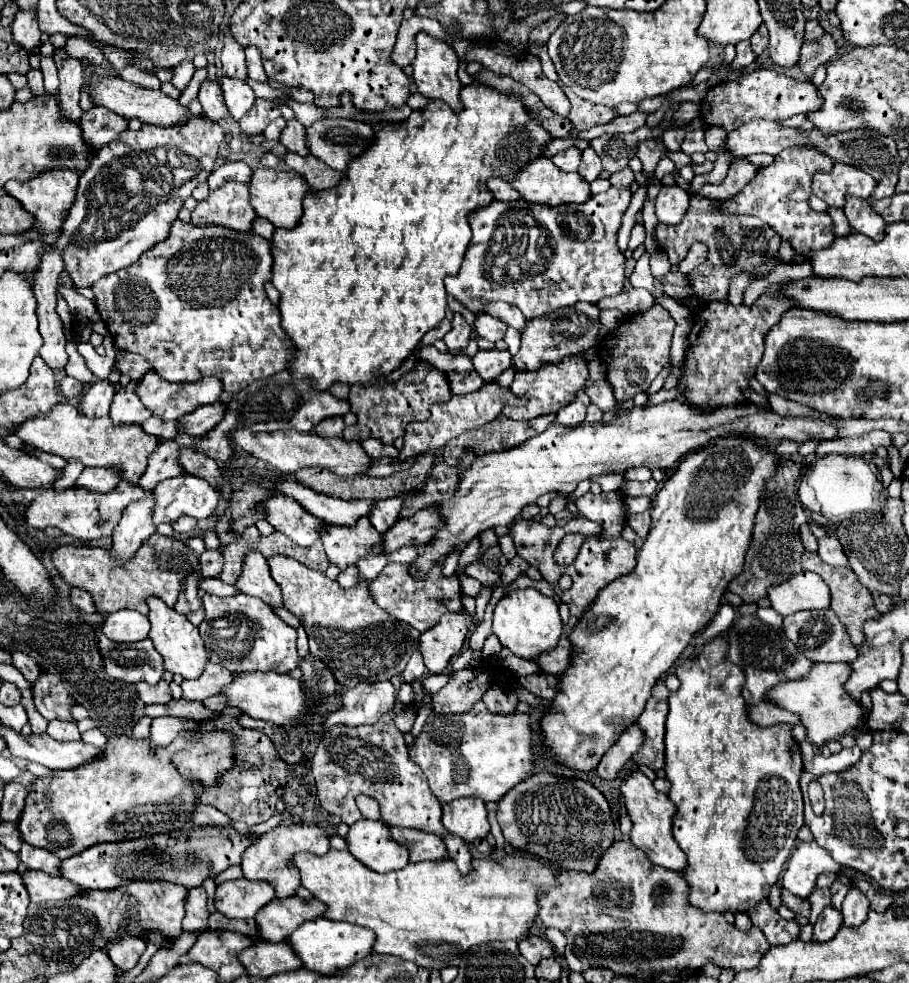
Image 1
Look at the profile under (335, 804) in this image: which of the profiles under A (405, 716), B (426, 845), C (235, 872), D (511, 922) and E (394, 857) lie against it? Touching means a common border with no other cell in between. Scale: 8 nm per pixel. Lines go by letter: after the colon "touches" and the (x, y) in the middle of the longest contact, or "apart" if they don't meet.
A: touches (395, 724)
B: touches (424, 831)
C: apart
D: touches (457, 866)
E: touches (384, 823)

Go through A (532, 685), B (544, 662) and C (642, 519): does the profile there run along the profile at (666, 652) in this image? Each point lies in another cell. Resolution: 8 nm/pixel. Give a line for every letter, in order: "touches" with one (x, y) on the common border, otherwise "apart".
A: touches (556, 688)
B: touches (570, 656)
C: touches (650, 524)

